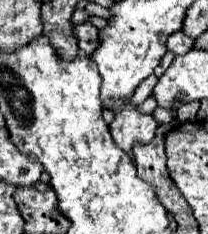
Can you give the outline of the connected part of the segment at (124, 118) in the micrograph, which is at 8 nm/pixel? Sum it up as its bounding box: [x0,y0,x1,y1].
[105,101,155,155]

